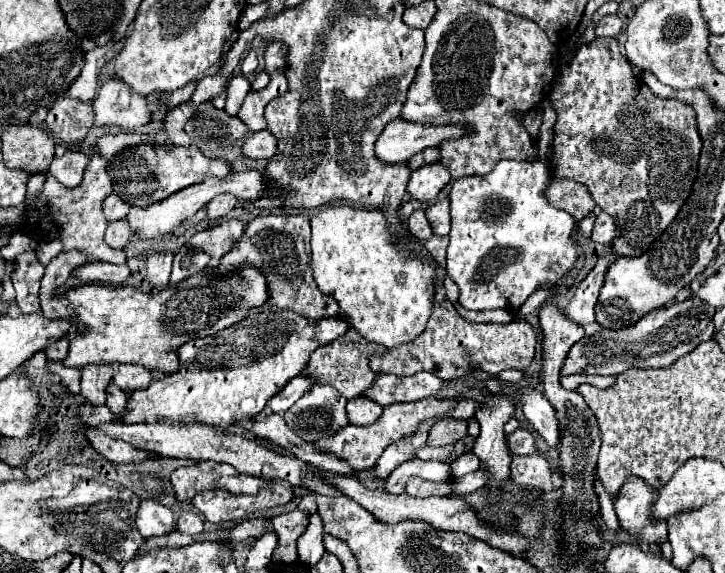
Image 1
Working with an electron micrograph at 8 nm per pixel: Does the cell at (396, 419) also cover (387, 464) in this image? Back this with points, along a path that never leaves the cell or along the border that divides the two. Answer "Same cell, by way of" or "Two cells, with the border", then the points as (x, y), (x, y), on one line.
Two cells, with the border (373, 467), (387, 449), (387, 446), (398, 442), (401, 438), (415, 434), (423, 422), (434, 421)

